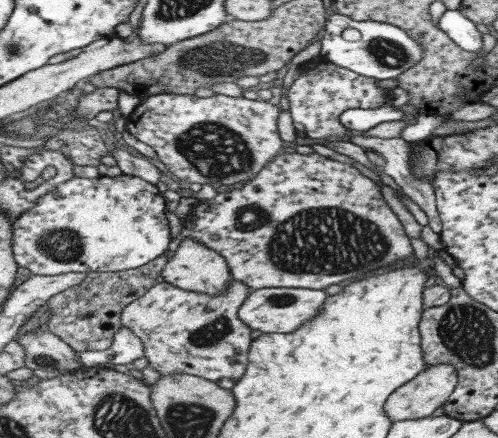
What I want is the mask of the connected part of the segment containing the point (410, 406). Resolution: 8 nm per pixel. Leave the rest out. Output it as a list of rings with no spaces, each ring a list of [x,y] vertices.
[[[437,364],[426,366],[415,378],[406,384],[399,386],[383,403],[383,412],[389,416],[392,422],[399,420],[417,420],[427,418],[431,412],[439,408],[452,394],[456,387],[457,372],[449,364]]]

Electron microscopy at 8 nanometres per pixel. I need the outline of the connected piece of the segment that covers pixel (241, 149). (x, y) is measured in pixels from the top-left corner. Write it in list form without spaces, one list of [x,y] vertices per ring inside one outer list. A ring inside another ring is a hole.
[[[215,93],[199,98],[193,94],[156,94],[148,96],[133,108],[133,112],[122,119],[129,134],[139,142],[151,146],[156,157],[179,181],[210,184],[214,189],[232,184],[246,183],[261,170],[274,156],[282,152],[285,143],[277,135],[277,106],[267,101],[233,98]]]

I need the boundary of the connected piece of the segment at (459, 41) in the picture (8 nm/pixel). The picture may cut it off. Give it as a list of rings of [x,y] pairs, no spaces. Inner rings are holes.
[[[445,9],[437,26],[461,49],[467,52],[481,50],[481,35],[474,22],[463,17],[458,10]]]

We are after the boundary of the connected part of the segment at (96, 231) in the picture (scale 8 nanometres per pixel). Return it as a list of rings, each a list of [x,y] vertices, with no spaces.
[[[123,173],[113,177],[73,177],[40,196],[33,208],[17,216],[10,224],[11,254],[17,266],[41,276],[62,275],[65,272],[110,273],[139,268],[149,260],[162,256],[170,236],[162,193],[154,184]]]

